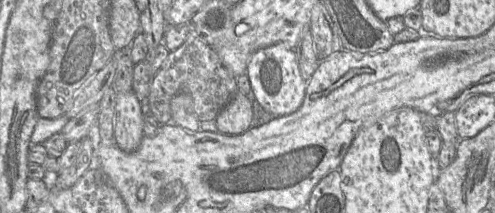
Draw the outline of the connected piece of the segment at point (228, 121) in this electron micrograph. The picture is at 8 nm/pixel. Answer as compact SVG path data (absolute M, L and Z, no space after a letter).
M238 91L216 117L216 125L221 134L239 135L252 127L252 120L252 102Z

